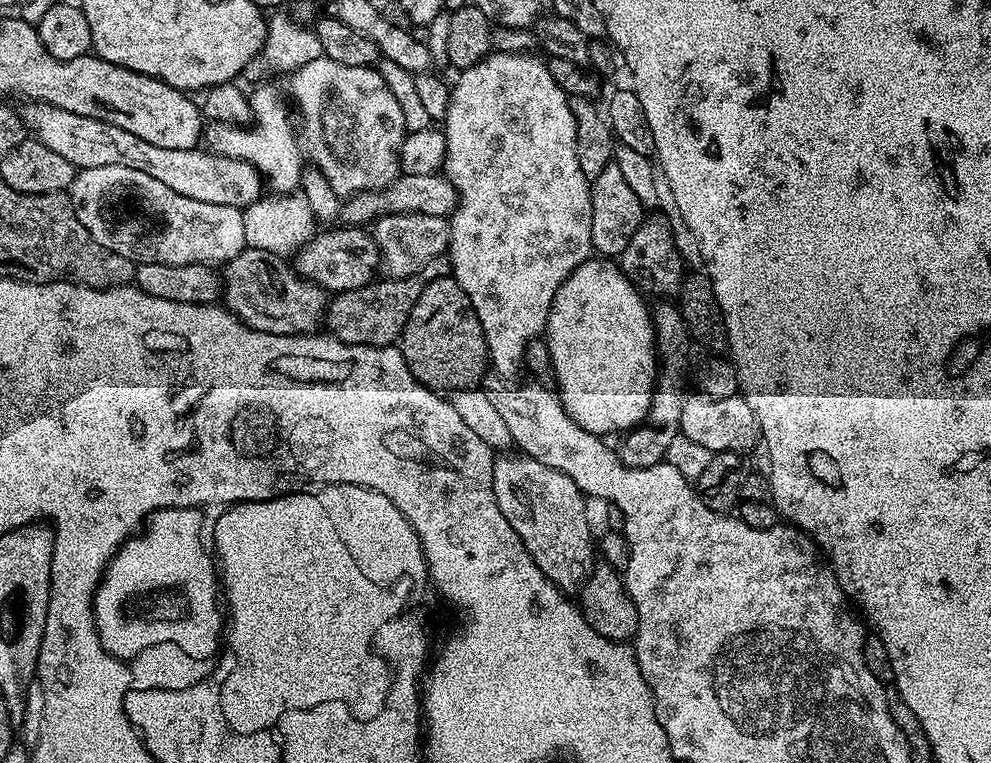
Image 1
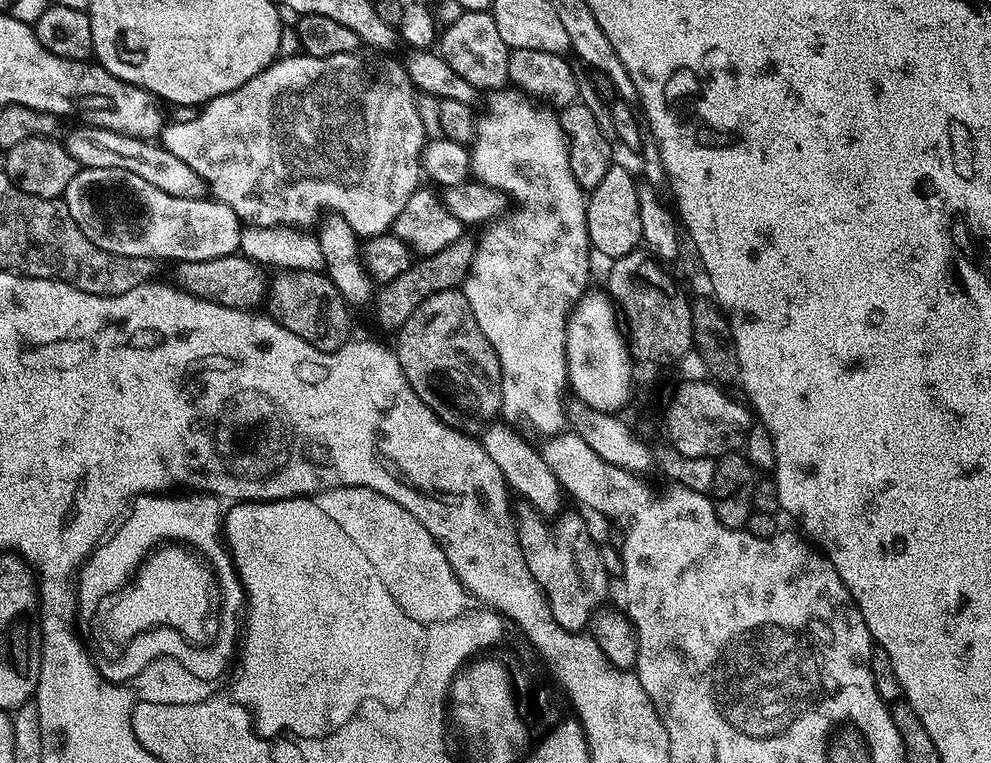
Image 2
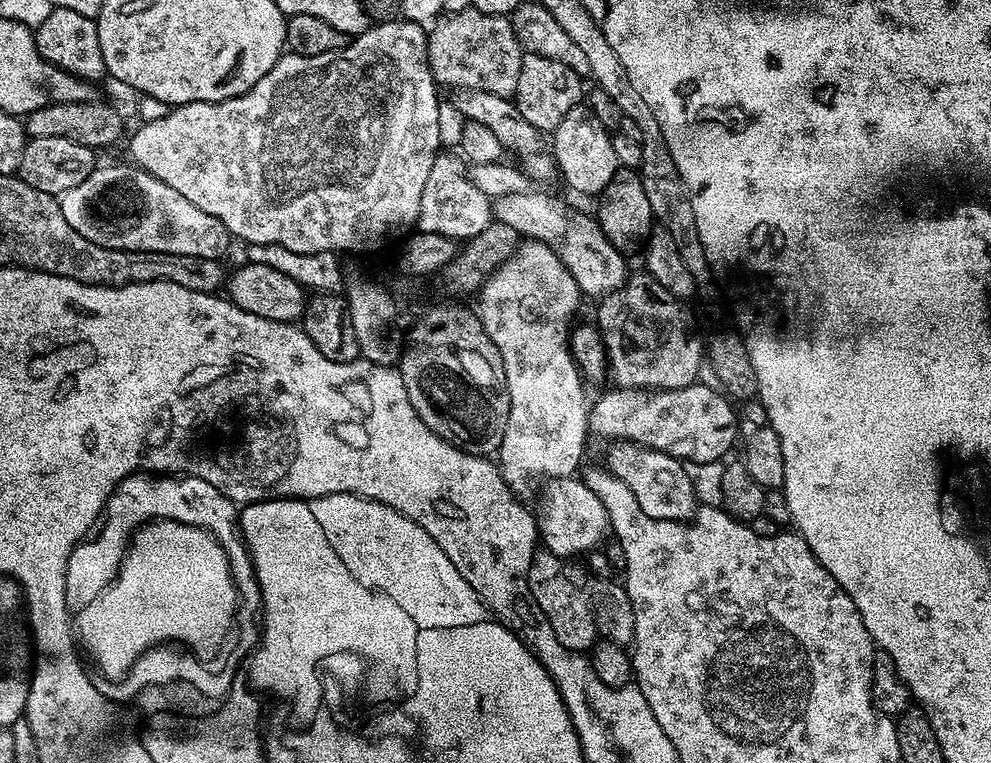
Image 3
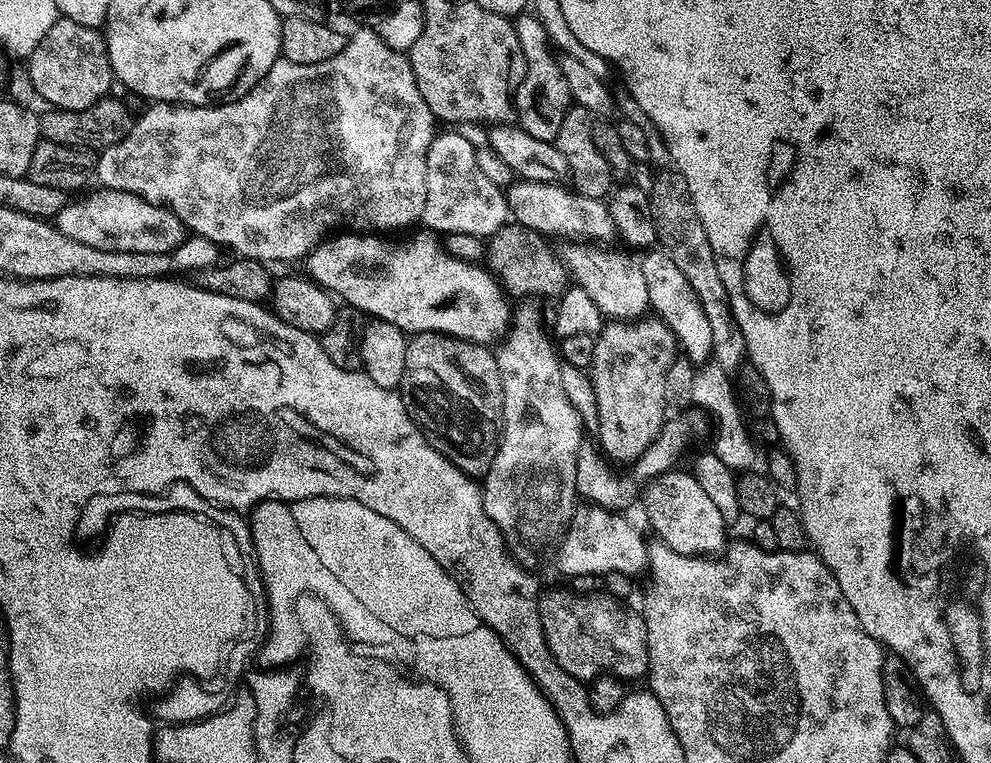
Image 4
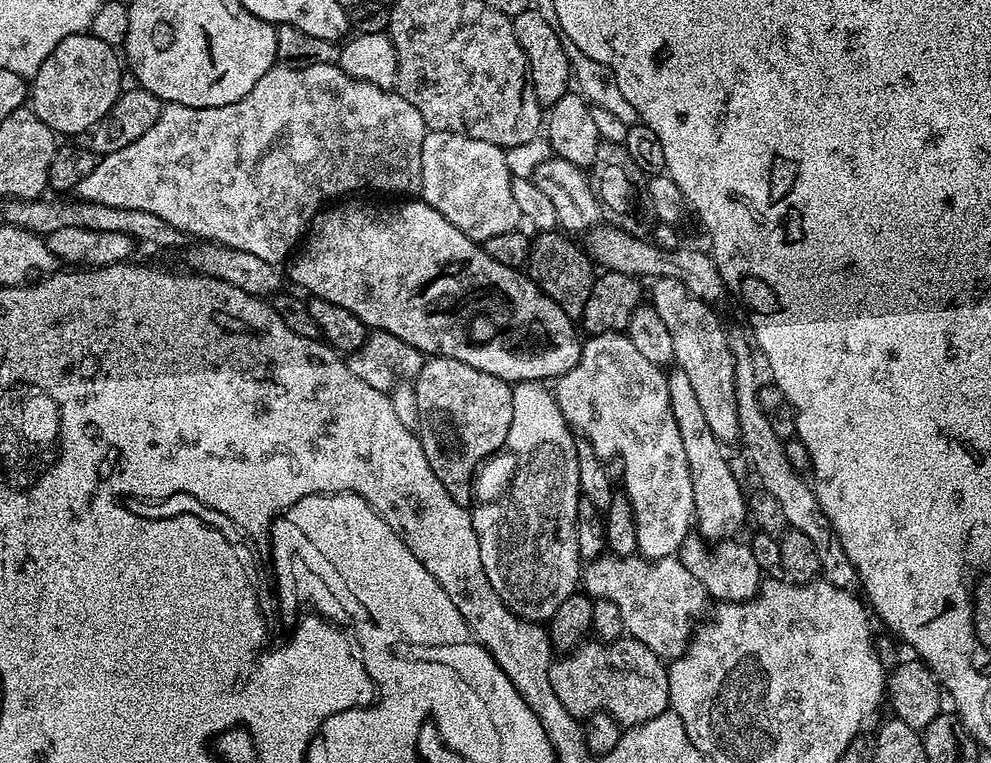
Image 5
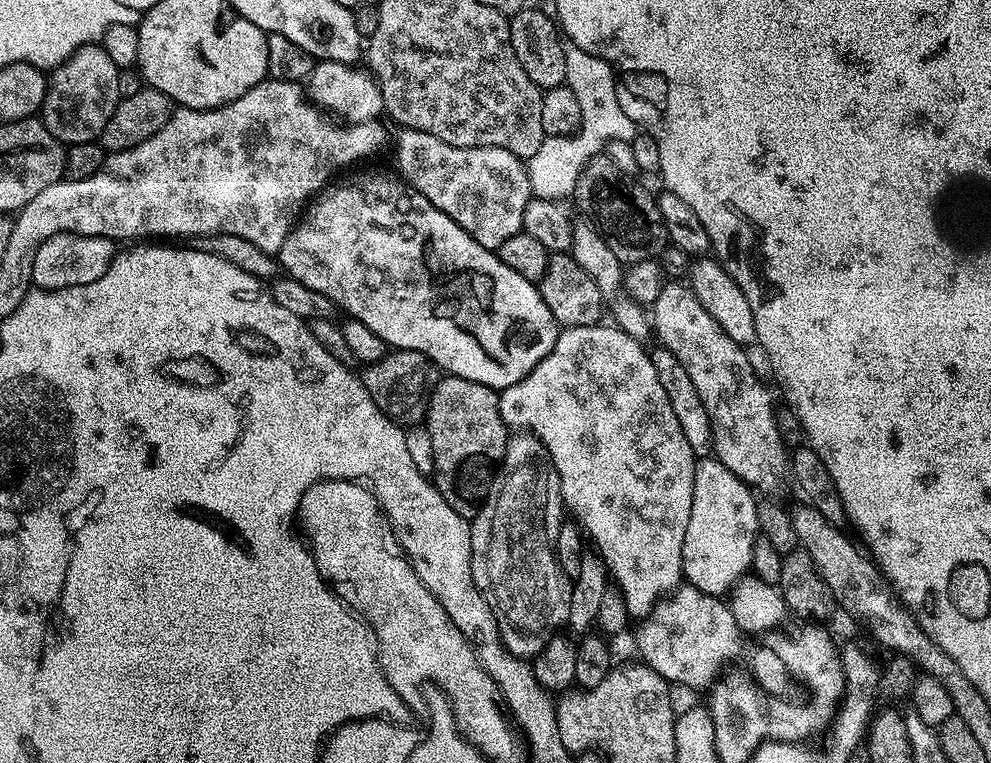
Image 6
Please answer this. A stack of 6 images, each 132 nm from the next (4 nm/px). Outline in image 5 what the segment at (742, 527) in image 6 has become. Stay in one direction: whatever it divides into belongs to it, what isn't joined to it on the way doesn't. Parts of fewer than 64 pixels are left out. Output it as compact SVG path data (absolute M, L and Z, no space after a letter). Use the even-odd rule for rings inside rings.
M673 367L667 373L668 393L670 394L670 410L674 410L674 422L678 422L678 434L682 434L682 446L686 449L686 462L690 464L690 478L694 486L694 524L698 529L699 535L705 541L723 542L729 538L735 537L736 531L740 528L740 523L746 520L746 492L740 489L740 484L736 481L736 476L732 473L732 468L728 465L728 460L724 457L722 441L716 437L714 430L706 426L706 417L702 415L702 406L694 394L690 377L686 375L686 370Z

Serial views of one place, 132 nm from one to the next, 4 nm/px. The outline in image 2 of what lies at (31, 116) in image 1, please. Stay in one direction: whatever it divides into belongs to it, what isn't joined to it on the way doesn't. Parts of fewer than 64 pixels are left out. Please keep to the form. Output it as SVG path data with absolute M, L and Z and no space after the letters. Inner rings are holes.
M83 126L70 133L66 139L66 147L77 163L85 168L121 168L130 170L146 182L158 186L158 190L166 190L166 194L174 194L180 198L199 200L205 195L206 185L182 158L174 158L170 150L166 150L159 143L150 140L139 140L137 136L124 136L109 128Z

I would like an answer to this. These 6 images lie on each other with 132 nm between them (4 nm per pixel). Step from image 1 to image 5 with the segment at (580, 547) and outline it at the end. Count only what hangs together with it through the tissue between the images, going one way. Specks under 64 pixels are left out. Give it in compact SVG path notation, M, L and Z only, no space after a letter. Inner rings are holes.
M620 638L612 643L599 639L579 643L572 651L553 659L549 666L550 686L558 694L558 702L570 710L577 718L587 718L596 712L605 712L615 718L621 726L641 724L658 714L669 711L668 703L668 669L665 661L642 642L631 638Z

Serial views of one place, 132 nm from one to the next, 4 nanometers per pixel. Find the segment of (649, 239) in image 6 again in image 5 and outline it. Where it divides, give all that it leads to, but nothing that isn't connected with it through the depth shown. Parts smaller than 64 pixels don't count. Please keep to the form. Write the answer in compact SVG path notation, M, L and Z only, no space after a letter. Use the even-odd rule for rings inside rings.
M601 139L598 154L594 154L594 162L590 169L592 189L596 191L596 200L600 203L602 216L611 227L621 228L626 234L648 238L654 232L654 217L648 176L630 158L630 150L624 148L623 143Z

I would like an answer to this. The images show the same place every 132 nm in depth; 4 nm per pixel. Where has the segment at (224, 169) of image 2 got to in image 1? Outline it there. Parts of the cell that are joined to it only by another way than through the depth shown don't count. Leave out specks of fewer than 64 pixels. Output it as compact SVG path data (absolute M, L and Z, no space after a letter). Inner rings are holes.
M321 54L314 62L306 62L306 66L295 69L289 75L292 77L288 80L288 92L304 119L304 128L308 131L308 148L316 163L313 165L342 198L351 198L357 192L383 190L401 175L400 147L406 132L402 106L398 106L398 98L394 98L379 70L371 74L369 72L366 66L342 66L342 62L334 62ZM264 84L250 92L251 123L237 126L225 123L209 123L202 133L202 140L211 151L220 156L229 156L250 162L260 171L273 193L287 194L295 192L302 184L300 168L300 144L292 133L292 124L288 121L288 108L280 97L280 92L272 84Z

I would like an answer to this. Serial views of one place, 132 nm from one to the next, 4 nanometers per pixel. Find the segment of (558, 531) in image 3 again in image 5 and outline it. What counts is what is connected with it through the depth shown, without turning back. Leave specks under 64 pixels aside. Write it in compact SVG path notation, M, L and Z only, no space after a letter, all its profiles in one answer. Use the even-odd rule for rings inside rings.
M601 554L583 565L582 588L592 598L614 602L621 611L623 631L631 639L650 646L661 658L675 658L686 651L698 621L705 615L704 603L710 600L702 582L682 566L676 554L653 560L640 554Z

